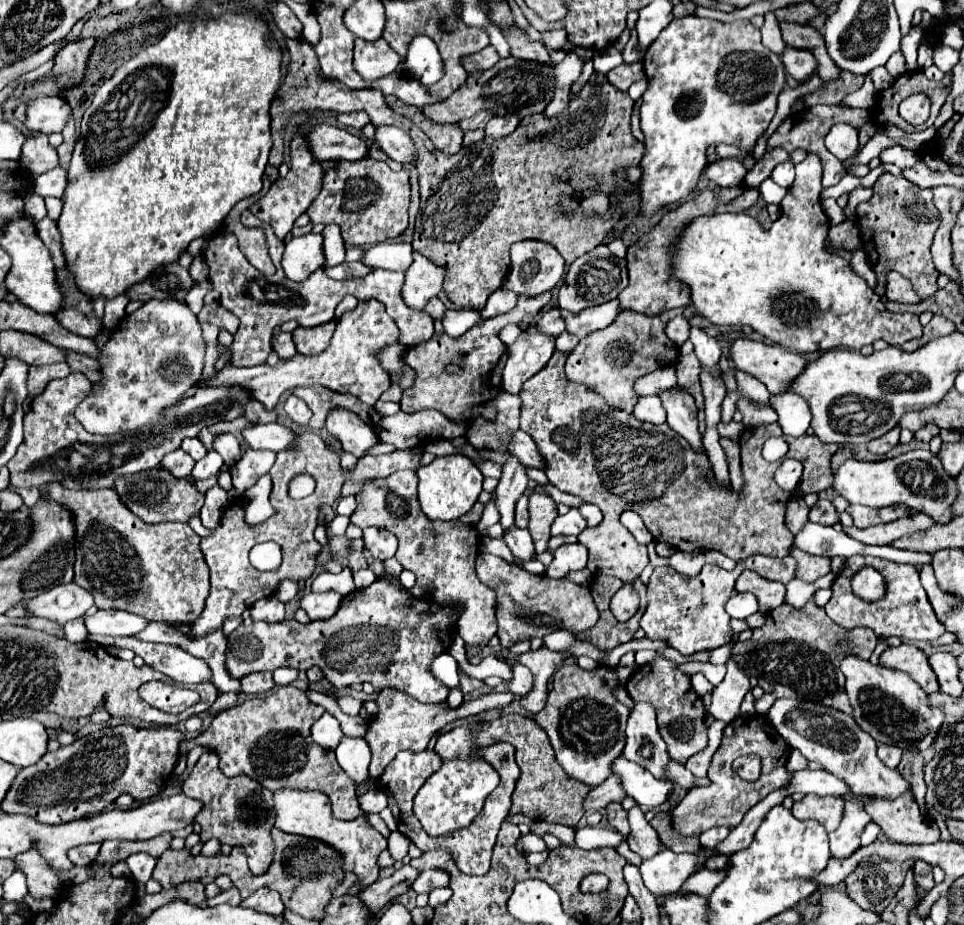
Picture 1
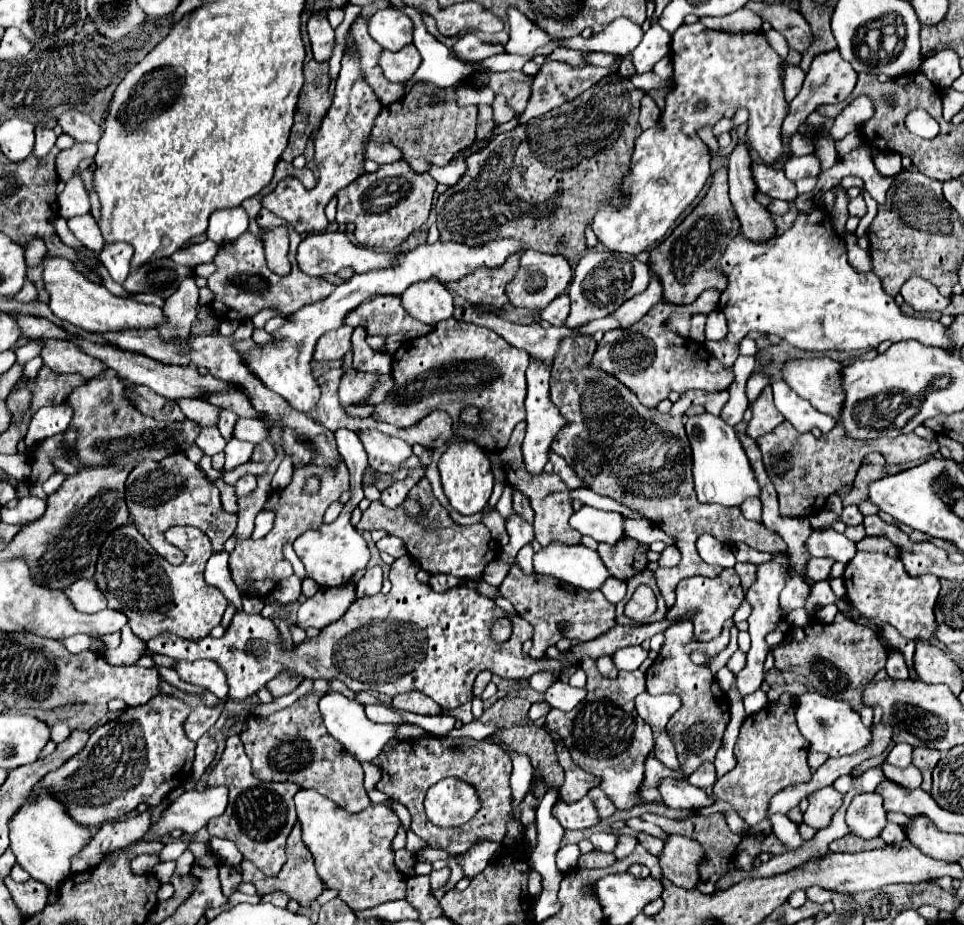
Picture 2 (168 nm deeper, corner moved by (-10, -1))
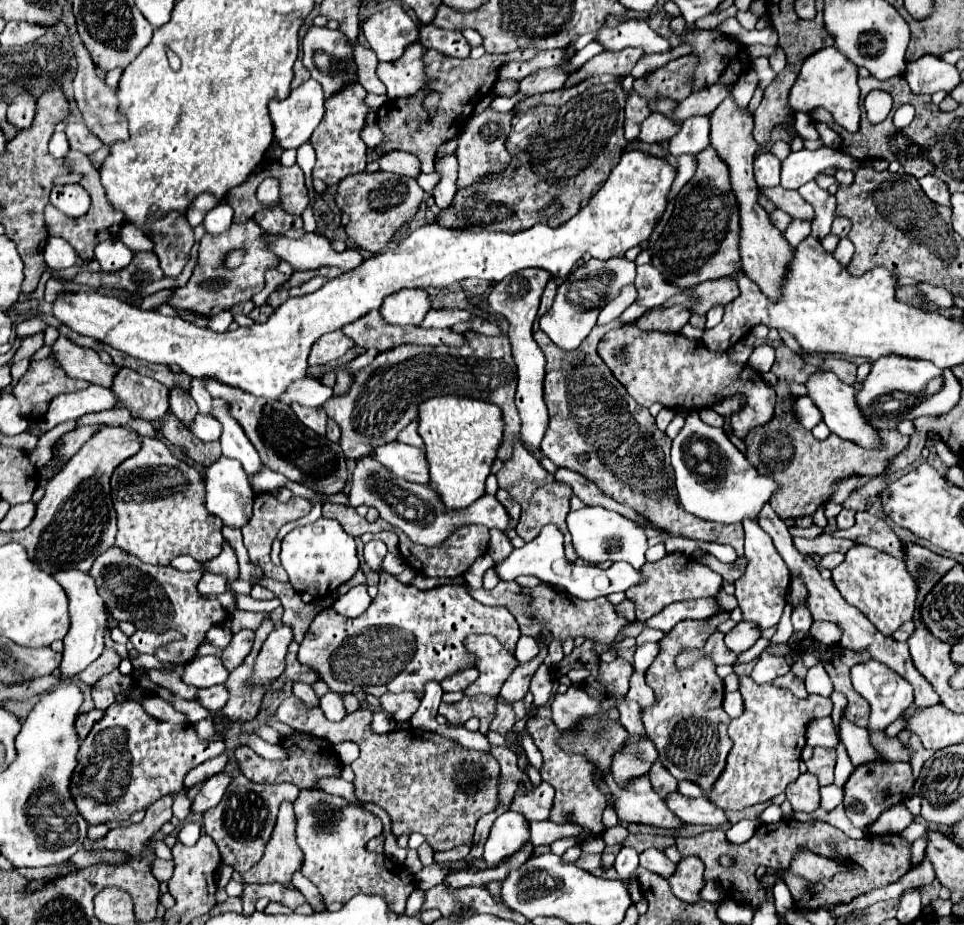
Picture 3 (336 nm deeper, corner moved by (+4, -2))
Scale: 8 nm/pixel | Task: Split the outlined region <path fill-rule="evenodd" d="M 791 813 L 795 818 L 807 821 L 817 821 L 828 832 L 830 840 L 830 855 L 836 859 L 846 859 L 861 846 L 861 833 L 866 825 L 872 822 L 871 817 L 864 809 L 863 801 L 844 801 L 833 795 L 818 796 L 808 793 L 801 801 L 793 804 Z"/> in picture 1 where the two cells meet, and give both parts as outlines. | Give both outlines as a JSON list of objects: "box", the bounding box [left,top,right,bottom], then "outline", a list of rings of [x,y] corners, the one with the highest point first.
[{"box":[791,793,844,832],"outline":[[[808,793],[792,807],[791,813],[795,818],[817,821],[827,832],[832,832],[840,825],[844,800],[833,795],[818,796]]]},{"box":[828,801,871,859],"outline":[[[844,801],[840,825],[828,832],[830,855],[836,859],[846,859],[861,846],[861,833],[871,823],[871,817],[864,809],[863,801]]]}]

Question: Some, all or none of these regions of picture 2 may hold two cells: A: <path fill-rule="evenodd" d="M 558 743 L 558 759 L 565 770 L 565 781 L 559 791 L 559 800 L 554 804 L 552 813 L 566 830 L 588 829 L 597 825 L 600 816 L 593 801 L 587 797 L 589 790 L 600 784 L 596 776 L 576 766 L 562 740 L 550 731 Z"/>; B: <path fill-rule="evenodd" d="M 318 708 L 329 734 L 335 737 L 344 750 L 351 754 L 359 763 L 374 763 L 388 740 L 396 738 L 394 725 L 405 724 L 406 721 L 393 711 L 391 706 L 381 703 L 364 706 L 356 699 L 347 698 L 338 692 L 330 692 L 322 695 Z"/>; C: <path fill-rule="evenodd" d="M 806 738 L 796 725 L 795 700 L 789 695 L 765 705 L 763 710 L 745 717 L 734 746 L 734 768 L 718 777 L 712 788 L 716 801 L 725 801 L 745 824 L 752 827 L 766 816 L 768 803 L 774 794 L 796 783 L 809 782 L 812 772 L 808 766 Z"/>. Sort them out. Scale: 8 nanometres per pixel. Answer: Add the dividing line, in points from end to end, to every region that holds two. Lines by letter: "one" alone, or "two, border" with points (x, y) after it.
A: two, border (586, 795), (573, 802), (567, 802), (562, 798), (559, 799)
B: two, border (365, 706), (364, 713), (371, 720), (377, 723), (388, 722), (393, 725)
C: one

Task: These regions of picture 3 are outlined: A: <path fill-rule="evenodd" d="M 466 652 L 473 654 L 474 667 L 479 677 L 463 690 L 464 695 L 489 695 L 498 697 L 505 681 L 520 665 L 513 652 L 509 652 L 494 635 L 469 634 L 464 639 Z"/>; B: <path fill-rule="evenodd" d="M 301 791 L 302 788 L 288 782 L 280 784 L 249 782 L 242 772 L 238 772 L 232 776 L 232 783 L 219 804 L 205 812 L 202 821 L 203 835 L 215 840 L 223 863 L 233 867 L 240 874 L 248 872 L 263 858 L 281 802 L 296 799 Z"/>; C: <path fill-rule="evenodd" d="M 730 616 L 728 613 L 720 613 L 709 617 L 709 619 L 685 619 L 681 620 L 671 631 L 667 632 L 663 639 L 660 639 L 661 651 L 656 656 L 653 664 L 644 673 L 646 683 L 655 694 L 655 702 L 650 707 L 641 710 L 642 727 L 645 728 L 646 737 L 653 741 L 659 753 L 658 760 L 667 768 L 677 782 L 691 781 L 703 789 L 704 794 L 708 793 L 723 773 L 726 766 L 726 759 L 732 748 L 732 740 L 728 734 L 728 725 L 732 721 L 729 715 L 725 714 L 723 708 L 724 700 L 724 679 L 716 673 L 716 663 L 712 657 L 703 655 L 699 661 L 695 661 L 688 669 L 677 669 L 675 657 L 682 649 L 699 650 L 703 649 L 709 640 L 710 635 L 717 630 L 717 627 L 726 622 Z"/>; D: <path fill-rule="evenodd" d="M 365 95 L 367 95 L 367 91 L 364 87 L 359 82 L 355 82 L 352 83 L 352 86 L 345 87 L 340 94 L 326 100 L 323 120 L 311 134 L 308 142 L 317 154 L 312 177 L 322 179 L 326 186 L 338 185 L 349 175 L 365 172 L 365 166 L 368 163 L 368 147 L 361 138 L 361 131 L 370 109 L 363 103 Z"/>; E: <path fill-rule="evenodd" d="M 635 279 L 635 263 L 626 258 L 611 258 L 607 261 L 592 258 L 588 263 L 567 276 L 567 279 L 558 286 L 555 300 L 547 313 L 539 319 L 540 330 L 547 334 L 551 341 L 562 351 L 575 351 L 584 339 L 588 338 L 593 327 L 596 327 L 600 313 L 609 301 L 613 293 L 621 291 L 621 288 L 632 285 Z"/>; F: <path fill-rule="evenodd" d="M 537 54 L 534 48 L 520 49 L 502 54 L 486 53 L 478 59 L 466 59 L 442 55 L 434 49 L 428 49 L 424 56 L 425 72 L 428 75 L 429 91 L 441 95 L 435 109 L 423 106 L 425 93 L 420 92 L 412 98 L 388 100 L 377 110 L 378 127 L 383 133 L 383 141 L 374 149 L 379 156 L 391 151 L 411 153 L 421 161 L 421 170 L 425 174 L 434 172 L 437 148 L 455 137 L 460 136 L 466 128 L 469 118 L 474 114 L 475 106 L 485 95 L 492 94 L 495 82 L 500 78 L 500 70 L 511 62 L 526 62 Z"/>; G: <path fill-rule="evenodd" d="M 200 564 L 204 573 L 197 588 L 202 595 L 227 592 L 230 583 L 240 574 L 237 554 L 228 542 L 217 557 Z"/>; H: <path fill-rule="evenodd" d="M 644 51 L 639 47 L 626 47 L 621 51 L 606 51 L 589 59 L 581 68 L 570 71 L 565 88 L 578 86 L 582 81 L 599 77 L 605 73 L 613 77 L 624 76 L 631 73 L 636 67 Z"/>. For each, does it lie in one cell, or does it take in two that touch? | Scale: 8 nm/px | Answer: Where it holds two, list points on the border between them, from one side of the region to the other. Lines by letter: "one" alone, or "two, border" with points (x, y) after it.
A: one
B: one
C: one
D: one
E: one
F: one
G: two, border (204, 572), (220, 574), (229, 584)
H: one

